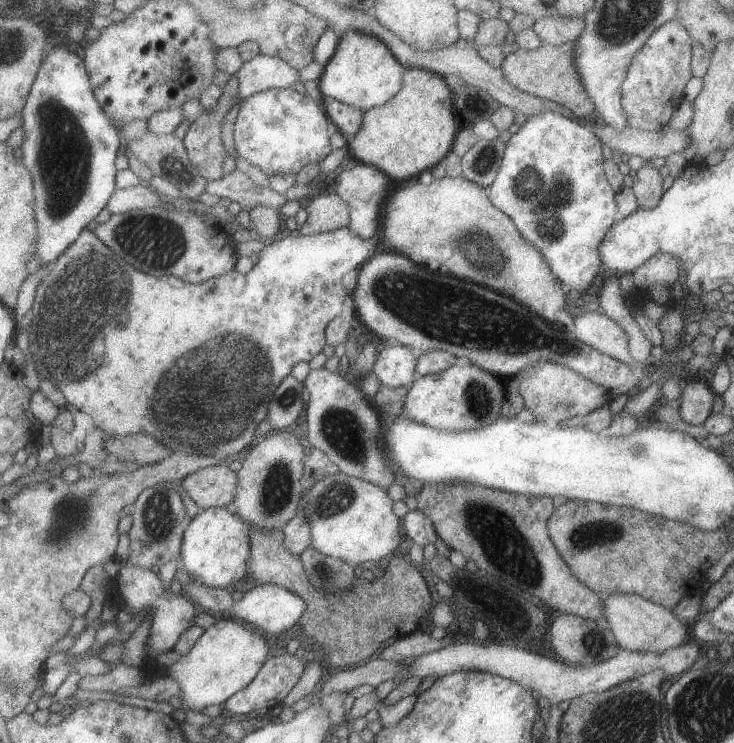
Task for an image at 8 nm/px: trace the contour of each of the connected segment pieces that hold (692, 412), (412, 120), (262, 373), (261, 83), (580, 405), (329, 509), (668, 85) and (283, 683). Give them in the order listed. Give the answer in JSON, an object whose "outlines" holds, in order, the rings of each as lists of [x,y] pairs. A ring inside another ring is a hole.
{"outlines":[[[[690,380],[679,400],[682,418],[691,425],[703,424],[712,413],[716,397],[711,385],[702,380]]],[[[409,68],[405,77],[404,88],[400,94],[387,105],[376,107],[366,112],[362,130],[350,142],[351,155],[360,162],[376,165],[389,174],[398,185],[404,181],[412,182],[414,176],[419,176],[426,170],[434,170],[438,164],[444,163],[447,156],[454,151],[458,132],[461,132],[462,122],[458,116],[455,94],[447,79],[430,69]]],[[[93,225],[93,226],[92,226],[92,227],[90,227],[90,228],[88,228],[88,229],[86,229],[86,230],[84,230],[84,232],[83,232],[83,233],[82,233],[82,234],[81,234],[81,237],[80,237],[80,238],[79,238],[79,239],[78,239],[78,240],[76,240],[76,242],[75,242],[75,244],[74,244],[74,245],[72,245],[72,246],[71,246],[71,248],[70,248],[70,249],[68,249],[68,250],[67,250],[67,252],[66,252],[66,253],[64,253],[64,254],[63,254],[63,255],[62,255],[62,256],[61,256],[61,257],[60,257],[60,258],[59,258],[59,260],[58,260],[58,261],[56,261],[56,262],[55,262],[55,266],[52,266],[52,270],[51,270],[51,272],[50,272],[50,273],[49,273],[49,274],[47,274],[47,275],[46,275],[46,276],[45,276],[45,277],[44,277],[44,278],[43,278],[43,281],[42,281],[42,282],[41,282],[41,285],[40,285],[40,286],[39,286],[39,287],[38,287],[38,289],[37,289],[37,292],[36,292],[36,297],[35,297],[35,300],[34,300],[34,304],[36,304],[36,320],[34,320],[34,324],[32,324],[32,323],[31,323],[31,326],[30,326],[30,329],[29,329],[29,331],[28,331],[28,332],[20,332],[20,336],[18,336],[18,346],[20,346],[20,347],[19,347],[19,349],[20,349],[20,350],[21,350],[21,351],[22,351],[22,352],[23,352],[23,354],[24,354],[24,355],[25,355],[25,356],[26,356],[26,357],[27,357],[27,363],[26,363],[26,364],[25,364],[25,367],[24,367],[24,369],[23,369],[23,370],[24,370],[24,372],[25,372],[25,373],[26,373],[26,374],[27,374],[27,383],[28,383],[28,386],[31,386],[31,387],[32,387],[32,390],[35,390],[35,391],[38,391],[38,390],[40,390],[40,388],[41,388],[41,380],[42,380],[42,379],[43,379],[43,378],[48,378],[48,380],[51,380],[51,381],[52,381],[52,382],[54,382],[54,384],[56,384],[56,386],[59,386],[59,387],[60,387],[60,388],[61,388],[61,389],[62,389],[62,390],[63,390],[63,391],[64,391],[64,392],[65,392],[65,393],[66,393],[66,396],[67,396],[67,397],[68,397],[68,400],[69,400],[69,402],[70,402],[70,406],[71,406],[71,407],[72,407],[72,408],[73,408],[73,409],[75,409],[75,410],[81,410],[81,411],[84,411],[84,412],[86,412],[86,413],[88,413],[88,414],[90,414],[90,415],[91,415],[91,416],[92,416],[92,418],[93,418],[93,420],[94,420],[94,421],[95,421],[95,424],[96,424],[96,426],[98,426],[98,427],[100,427],[100,428],[101,428],[101,429],[102,429],[102,430],[103,430],[103,431],[108,431],[108,432],[109,432],[109,433],[110,433],[110,434],[111,434],[111,435],[112,435],[112,436],[118,436],[118,437],[120,437],[120,436],[124,436],[124,437],[127,437],[127,436],[128,436],[128,435],[137,435],[137,434],[140,434],[140,433],[146,433],[146,434],[153,434],[153,435],[154,435],[154,436],[157,436],[157,437],[158,437],[158,440],[161,440],[161,441],[162,441],[162,442],[164,442],[164,444],[166,444],[166,446],[167,446],[167,447],[170,447],[170,448],[171,448],[171,449],[172,449],[172,450],[175,450],[175,452],[176,452],[176,453],[178,453],[178,452],[180,452],[180,453],[188,453],[188,454],[202,454],[202,456],[213,456],[213,457],[216,457],[216,458],[217,458],[217,459],[218,459],[218,460],[219,460],[219,462],[222,462],[222,460],[226,460],[226,461],[231,461],[231,460],[232,460],[232,459],[234,459],[234,458],[236,458],[236,456],[238,456],[238,455],[239,455],[239,454],[242,454],[242,453],[243,453],[243,451],[245,451],[245,450],[246,450],[246,448],[248,448],[248,446],[250,446],[250,444],[251,444],[251,445],[252,445],[252,444],[253,444],[253,445],[255,445],[255,444],[256,444],[256,442],[257,442],[257,441],[258,441],[258,440],[259,440],[259,439],[260,439],[260,437],[259,437],[259,434],[258,434],[258,426],[260,426],[260,424],[262,424],[262,422],[264,422],[264,420],[266,420],[266,419],[268,419],[268,418],[270,418],[270,414],[271,414],[271,402],[272,402],[272,399],[273,399],[273,398],[274,398],[274,395],[275,395],[275,394],[276,394],[276,390],[278,390],[278,389],[279,389],[279,386],[280,386],[280,385],[281,385],[281,384],[282,384],[282,383],[283,383],[283,382],[284,382],[284,380],[286,380],[286,378],[288,378],[288,377],[289,377],[289,376],[290,376],[290,375],[292,375],[292,374],[293,374],[293,370],[294,370],[294,369],[295,369],[295,368],[296,368],[296,366],[298,366],[298,364],[300,364],[300,363],[308,363],[308,362],[312,362],[312,360],[314,360],[314,358],[316,358],[316,356],[318,356],[318,354],[322,354],[322,352],[324,352],[324,348],[326,348],[326,346],[328,346],[328,344],[329,344],[329,340],[328,340],[328,337],[327,337],[327,330],[328,330],[328,327],[329,327],[329,326],[330,326],[330,323],[331,323],[331,322],[332,322],[332,321],[333,321],[333,320],[336,320],[336,318],[338,318],[338,317],[339,317],[339,316],[340,316],[340,314],[344,314],[344,302],[346,302],[346,296],[348,296],[348,294],[354,294],[354,292],[350,292],[350,293],[349,293],[349,292],[348,292],[348,290],[346,290],[346,284],[344,284],[344,278],[346,278],[346,274],[348,274],[348,272],[354,272],[354,270],[359,270],[359,269],[360,269],[360,268],[361,268],[361,267],[362,267],[362,266],[363,266],[363,265],[364,265],[364,264],[365,264],[365,263],[366,263],[366,262],[367,262],[367,261],[368,261],[368,260],[369,260],[369,259],[370,259],[370,258],[371,258],[371,257],[372,257],[372,256],[373,256],[373,255],[374,255],[374,254],[375,254],[375,253],[376,253],[376,252],[378,252],[378,251],[379,251],[379,250],[376,250],[376,248],[378,248],[378,246],[380,246],[380,236],[375,236],[375,237],[372,237],[372,238],[371,238],[371,239],[367,239],[367,238],[364,238],[364,237],[363,237],[363,236],[360,236],[360,235],[359,235],[359,234],[356,234],[356,233],[355,233],[355,232],[354,232],[354,231],[353,231],[353,230],[352,230],[352,229],[351,229],[351,228],[350,228],[350,227],[344,227],[344,228],[339,228],[339,229],[338,229],[338,230],[335,230],[335,231],[330,231],[330,232],[327,232],[327,233],[322,233],[322,234],[319,234],[319,235],[302,235],[302,234],[299,234],[299,233],[293,233],[293,234],[292,234],[292,235],[290,235],[290,236],[288,236],[288,237],[286,237],[286,238],[285,238],[285,239],[282,239],[282,240],[281,240],[281,241],[269,241],[269,242],[267,242],[267,244],[266,244],[266,247],[265,247],[265,248],[264,248],[264,249],[263,249],[263,250],[262,250],[262,253],[261,253],[261,260],[260,260],[260,262],[259,262],[259,263],[258,263],[258,264],[257,264],[257,265],[255,265],[255,266],[254,266],[254,268],[253,268],[253,269],[252,269],[252,270],[251,270],[251,271],[250,271],[250,272],[249,272],[249,273],[248,273],[248,274],[247,274],[247,275],[244,275],[244,274],[241,274],[241,273],[240,273],[240,272],[238,272],[238,271],[232,271],[232,272],[231,272],[231,273],[230,273],[230,274],[227,274],[227,275],[224,275],[224,276],[223,276],[223,277],[218,277],[218,278],[215,278],[215,279],[210,279],[210,280],[209,280],[209,281],[206,281],[206,282],[205,282],[205,283],[202,283],[202,284],[199,284],[199,285],[195,285],[195,284],[194,284],[194,283],[189,283],[189,282],[186,282],[186,281],[185,281],[185,280],[182,280],[182,278],[176,278],[176,275],[170,275],[170,276],[167,276],[167,277],[157,277],[157,276],[154,276],[154,275],[152,275],[152,276],[150,276],[150,274],[146,274],[146,272],[142,272],[142,270],[140,270],[140,269],[139,269],[139,268],[134,268],[134,266],[132,266],[132,264],[130,264],[130,262],[126,262],[126,259],[125,259],[125,258],[122,258],[122,257],[121,257],[121,256],[120,256],[120,255],[119,255],[119,254],[118,254],[118,253],[117,253],[117,252],[116,252],[116,251],[115,251],[115,250],[114,250],[114,249],[113,249],[113,248],[110,248],[110,246],[108,246],[108,244],[106,244],[106,242],[104,242],[104,241],[103,241],[103,240],[102,240],[102,239],[101,239],[101,238],[100,238],[100,235],[99,235],[99,234],[98,234],[98,233],[97,233],[97,232],[96,232],[96,228],[95,228],[95,226],[94,226],[94,225]],[[228,334],[232,334],[232,336],[230,336],[230,344],[232,344],[232,346],[226,346],[226,344],[228,344],[228,342],[226,342],[226,340],[218,340],[218,338],[220,338],[220,336],[222,336],[222,338],[226,338],[226,336],[228,336]],[[212,340],[218,340],[218,346],[210,346],[210,348],[208,348],[208,346],[206,346],[206,344],[208,344],[208,342],[212,342]]],[[[260,53],[236,73],[241,78],[241,99],[276,87],[294,88],[300,81],[300,71],[283,58]]],[[[556,361],[540,364],[533,376],[522,382],[521,394],[525,399],[526,407],[534,414],[536,420],[556,423],[565,423],[569,418],[576,416],[584,417],[608,405],[613,398],[607,387],[592,382],[583,374]]],[[[344,472],[331,474],[319,480],[309,490],[309,493],[305,493],[301,506],[306,507],[311,520],[313,547],[326,556],[336,557],[347,561],[352,566],[358,566],[366,562],[378,562],[390,554],[398,554],[398,548],[402,546],[405,533],[404,524],[402,517],[396,514],[395,500],[389,493],[389,489],[363,478],[353,477]]],[[[678,21],[659,26],[632,57],[631,68],[623,80],[622,103],[627,124],[641,131],[659,131],[672,123],[674,110],[684,100],[691,71],[693,40]]],[[[290,652],[278,657],[272,656],[251,685],[228,700],[224,707],[225,711],[228,714],[236,713],[250,717],[255,714],[256,710],[268,708],[268,710],[271,711],[275,709],[277,706],[280,706],[284,700],[292,694],[292,690],[298,686],[300,678],[302,678],[304,672],[306,672],[306,666],[307,664],[304,664],[304,659],[301,660],[301,658]]]]}

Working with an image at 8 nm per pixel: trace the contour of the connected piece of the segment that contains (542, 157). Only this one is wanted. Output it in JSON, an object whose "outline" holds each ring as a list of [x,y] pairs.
{"outline":[[[545,111],[529,116],[528,124],[521,126],[507,143],[502,170],[496,182],[487,188],[491,199],[514,218],[522,234],[545,254],[566,288],[575,296],[585,294],[600,268],[600,246],[618,220],[616,193],[604,174],[602,142],[582,123],[558,111]]]}

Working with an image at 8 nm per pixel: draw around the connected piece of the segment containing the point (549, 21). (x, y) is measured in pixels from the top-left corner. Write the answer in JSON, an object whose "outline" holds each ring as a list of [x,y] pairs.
{"outline":[[[584,15],[577,17],[551,16],[536,19],[534,28],[545,43],[563,45],[574,43],[584,28]]]}

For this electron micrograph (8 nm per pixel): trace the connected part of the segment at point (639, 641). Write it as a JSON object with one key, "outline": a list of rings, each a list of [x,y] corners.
{"outline":[[[617,594],[602,597],[610,629],[622,649],[637,653],[663,653],[680,646],[686,640],[687,626],[674,616],[671,610],[660,606],[658,601],[642,598],[637,594]]]}

